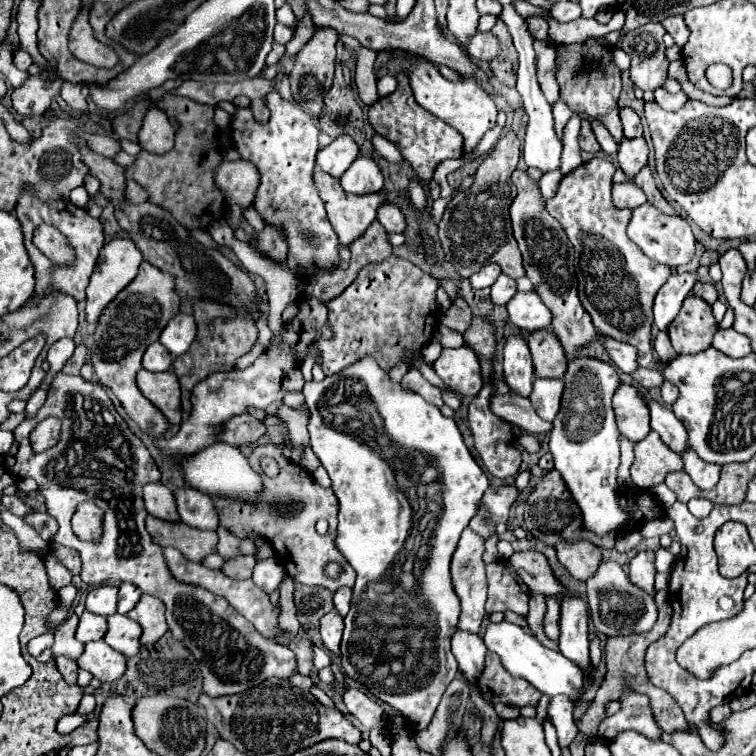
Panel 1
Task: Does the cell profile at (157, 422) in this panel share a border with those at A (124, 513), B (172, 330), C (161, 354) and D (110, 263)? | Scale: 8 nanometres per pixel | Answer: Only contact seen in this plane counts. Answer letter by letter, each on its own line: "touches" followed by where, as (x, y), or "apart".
A: touches (101, 384)
B: touches (166, 324)
C: touches (145, 351)
D: touches (115, 295)

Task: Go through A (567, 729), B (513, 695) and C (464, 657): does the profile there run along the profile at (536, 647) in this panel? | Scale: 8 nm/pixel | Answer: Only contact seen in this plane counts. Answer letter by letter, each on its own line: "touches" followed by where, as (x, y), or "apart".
A: touches (564, 694)
B: touches (534, 687)
C: touches (484, 643)

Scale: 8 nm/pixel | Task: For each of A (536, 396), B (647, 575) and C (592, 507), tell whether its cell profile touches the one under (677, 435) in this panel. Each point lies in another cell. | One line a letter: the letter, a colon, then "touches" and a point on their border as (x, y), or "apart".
A: apart
B: apart
C: apart

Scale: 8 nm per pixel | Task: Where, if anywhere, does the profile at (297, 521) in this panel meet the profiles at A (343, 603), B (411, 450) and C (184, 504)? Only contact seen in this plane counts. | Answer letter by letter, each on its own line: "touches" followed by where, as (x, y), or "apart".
A: touches (342, 586)
B: touches (337, 535)
C: touches (217, 510)

